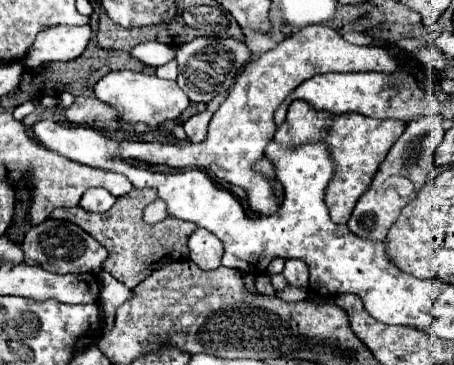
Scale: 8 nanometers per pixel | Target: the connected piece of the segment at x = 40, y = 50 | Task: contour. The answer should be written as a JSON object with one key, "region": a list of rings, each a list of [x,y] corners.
{"region":[[[48,26],[38,32],[20,64],[36,68],[42,62],[68,62],[78,58],[90,40],[90,26]]]}

